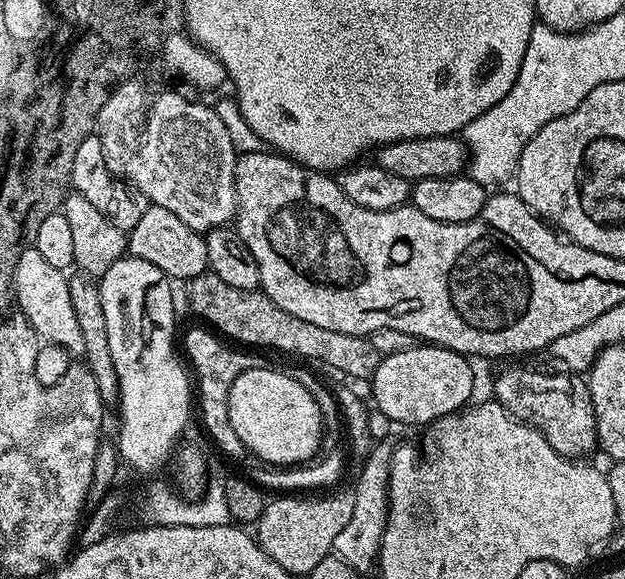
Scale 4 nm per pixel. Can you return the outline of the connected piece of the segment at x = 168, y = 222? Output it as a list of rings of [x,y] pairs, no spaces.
[[[148,205],[145,216],[127,234],[127,249],[130,257],[149,260],[156,268],[172,280],[190,280],[208,273],[207,239],[202,233],[189,224],[184,224],[174,212],[169,212],[160,206]]]

